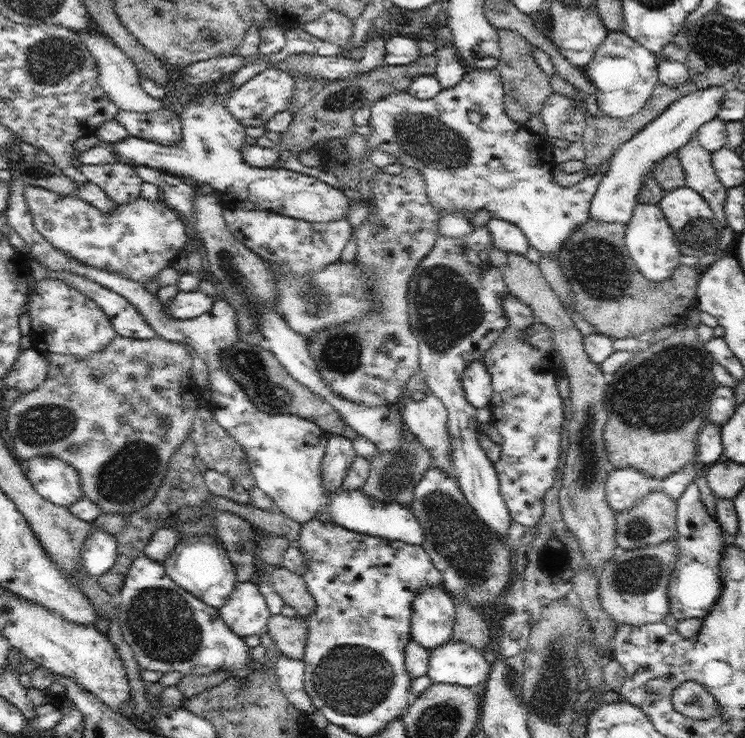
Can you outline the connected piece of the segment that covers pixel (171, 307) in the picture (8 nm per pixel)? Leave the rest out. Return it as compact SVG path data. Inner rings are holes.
M196 289L192 292L178 291L170 304L164 304L167 314L176 319L194 319L209 312L216 300L214 297Z

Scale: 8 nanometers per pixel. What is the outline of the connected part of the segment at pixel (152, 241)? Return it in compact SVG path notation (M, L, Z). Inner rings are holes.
M31 185L24 186L24 198L30 214L33 216L33 224L36 230L56 249L71 254L72 257L82 261L86 265L100 268L108 272L116 273L130 280L141 282L151 287L151 280L163 268L178 260L190 240L190 230L181 218L180 214L168 207L160 200L146 200L138 196L136 200L128 204L118 204L114 212L100 212L77 196L60 196L56 192L42 187Z

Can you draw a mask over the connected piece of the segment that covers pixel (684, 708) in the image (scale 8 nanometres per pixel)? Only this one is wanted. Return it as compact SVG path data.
M696 680L683 682L673 692L673 707L686 718L706 721L722 714L722 705L716 697Z

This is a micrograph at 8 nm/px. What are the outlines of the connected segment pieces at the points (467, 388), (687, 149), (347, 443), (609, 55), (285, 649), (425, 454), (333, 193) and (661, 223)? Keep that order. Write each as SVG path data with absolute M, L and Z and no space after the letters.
M476 359L470 365L466 365L462 373L462 388L464 388L466 400L474 408L489 406L492 399L492 376L481 359Z
M694 133L692 139L682 145L677 152L685 173L686 186L704 197L720 226L727 226L724 204L728 190L715 174L710 151L700 144L697 133Z
M342 435L330 436L326 454L322 457L322 482L324 482L326 492L334 492L342 486L356 455L353 441Z
M608 31L602 45L597 49L592 61L584 67L583 71L589 82L598 90L596 101L598 101L598 109L602 115L610 118L630 118L642 110L653 94L654 86L659 83L657 67L657 54L643 48L623 32Z
M271 615L267 631L275 640L279 653L290 659L303 660L308 636L307 617Z
M405 424L402 428L402 442L394 450L378 452L378 456L370 462L369 477L362 485L362 492L366 496L378 498L380 502L398 502L402 505L410 506L413 501L414 487L420 482L422 475L431 468L432 456L430 452L419 442L418 436L410 432Z
M206 93L200 98L196 104L190 104L182 114L180 114L182 124L182 139L174 145L163 145L158 141L144 140L137 136L128 135L120 142L112 143L114 151L116 151L116 161L122 164L133 166L146 166L152 169L159 169L161 172L182 177L184 180L193 183L196 187L208 185L213 191L219 194L222 204L228 209L242 210L270 210L276 214L290 216L308 222L325 222L337 221L348 218L346 211L350 209L350 199L342 192L342 188L328 186L324 182L308 176L308 174L300 174L283 168L282 166L255 168L242 157L241 148L245 143L246 136L245 126L241 125L234 116L230 114L226 106L222 106L219 102L214 101L215 93Z
M638 203L636 205L631 219L626 225L625 244L630 258L633 258L640 274L652 282L662 282L670 278L680 264L679 260L682 255L680 247L659 204Z

